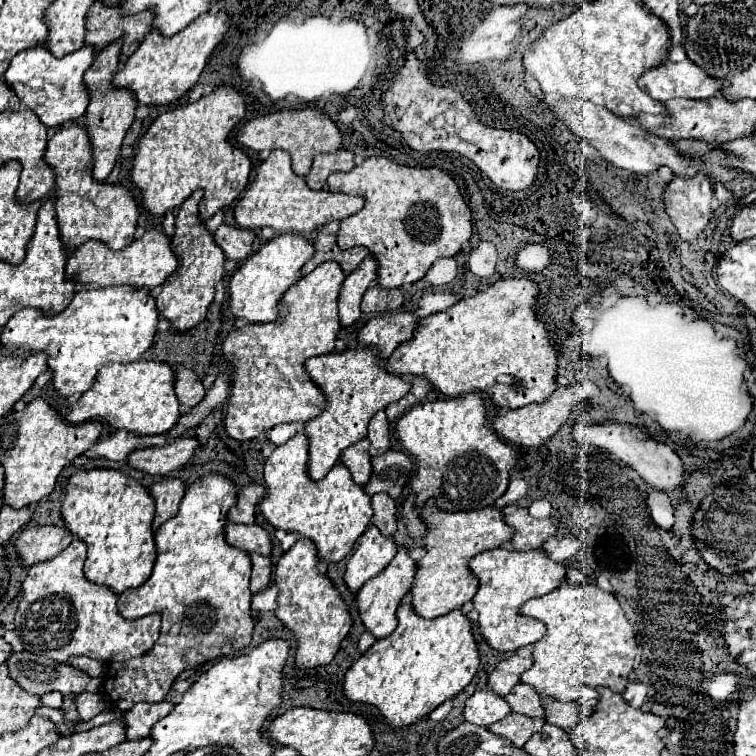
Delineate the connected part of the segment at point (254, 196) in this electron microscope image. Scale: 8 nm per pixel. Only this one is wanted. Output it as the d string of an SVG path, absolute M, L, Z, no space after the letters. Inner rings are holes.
M272 150L270 156L260 164L254 182L246 188L236 202L234 216L242 228L264 228L270 226L278 232L312 232L332 220L344 220L364 206L364 196L330 192L328 188L312 190L302 176L292 170L290 154L284 150Z

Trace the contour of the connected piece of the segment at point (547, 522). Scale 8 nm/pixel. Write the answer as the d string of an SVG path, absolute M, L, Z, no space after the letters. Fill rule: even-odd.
M518 508L516 512L506 514L506 524L510 524L516 534L510 540L510 548L514 550L534 550L542 548L542 544L558 534L558 520L548 518L532 518L528 508Z

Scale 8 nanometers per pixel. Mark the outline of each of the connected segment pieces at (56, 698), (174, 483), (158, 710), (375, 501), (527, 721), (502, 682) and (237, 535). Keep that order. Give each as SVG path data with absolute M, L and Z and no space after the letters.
M48 692L46 696L40 698L42 706L50 706L50 708L56 708L56 710L62 710L62 694L60 692Z
M162 478L150 486L150 494L156 498L154 530L178 512L178 504L186 492L186 484L180 478Z
M162 700L158 704L146 704L138 702L134 708L126 712L126 736L128 740L146 738L150 734L150 728L164 716L168 716L174 710L174 702Z
M380 492L372 496L372 508L374 508L372 524L378 526L384 536L392 536L396 532L396 522L398 522L396 500L386 496L386 492Z
M512 712L504 720L488 726L488 730L494 732L496 736L502 736L502 738L510 740L514 746L522 748L530 740L530 736L540 732L540 728L544 724L546 724L546 720L542 720L542 718L528 718L528 716Z
M520 656L502 660L488 678L490 688L500 696L506 696L520 682L520 674L526 672L532 664L534 664L532 658L520 658Z
M226 522L226 540L242 550L248 550L248 552L258 552L262 556L272 554L270 532L258 524Z

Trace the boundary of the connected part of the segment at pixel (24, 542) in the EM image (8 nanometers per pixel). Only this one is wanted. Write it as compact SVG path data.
M62 524L58 526L34 526L20 532L16 540L18 554L26 566L32 566L42 560L54 558L72 542L70 530Z

